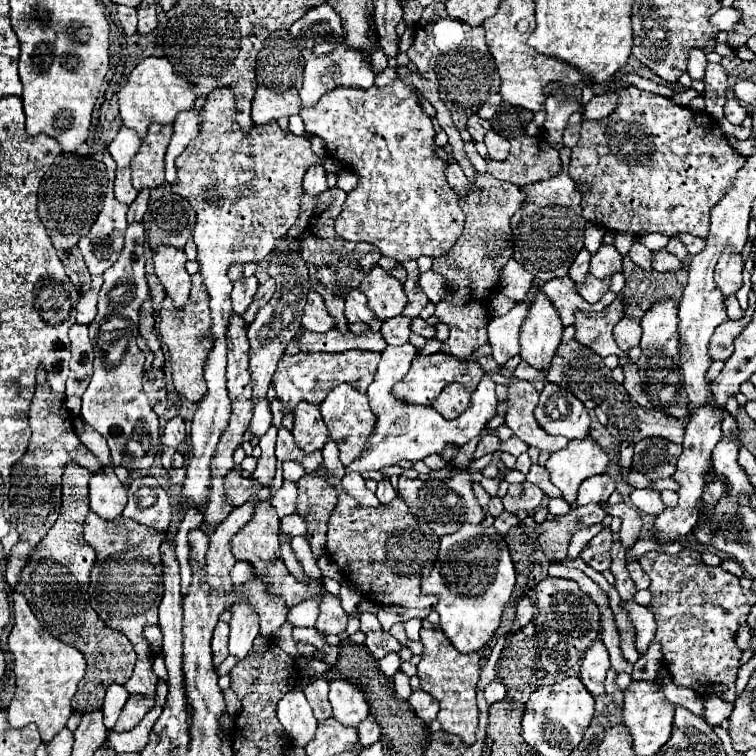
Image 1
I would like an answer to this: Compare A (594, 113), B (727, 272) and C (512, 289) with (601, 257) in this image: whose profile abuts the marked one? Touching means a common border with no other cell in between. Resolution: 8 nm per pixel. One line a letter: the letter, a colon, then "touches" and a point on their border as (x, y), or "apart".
A: apart
B: apart
C: apart

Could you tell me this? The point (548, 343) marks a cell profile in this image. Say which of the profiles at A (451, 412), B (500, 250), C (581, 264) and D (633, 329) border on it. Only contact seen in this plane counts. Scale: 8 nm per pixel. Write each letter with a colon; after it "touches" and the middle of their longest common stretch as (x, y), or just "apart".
A: apart
B: apart
C: apart
D: apart

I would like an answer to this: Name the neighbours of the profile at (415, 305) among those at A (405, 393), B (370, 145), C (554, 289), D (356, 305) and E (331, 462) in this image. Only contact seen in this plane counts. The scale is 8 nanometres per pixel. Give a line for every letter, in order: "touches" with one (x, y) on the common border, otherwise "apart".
A: apart
B: touches (408, 259)
C: apart
D: apart
E: apart

